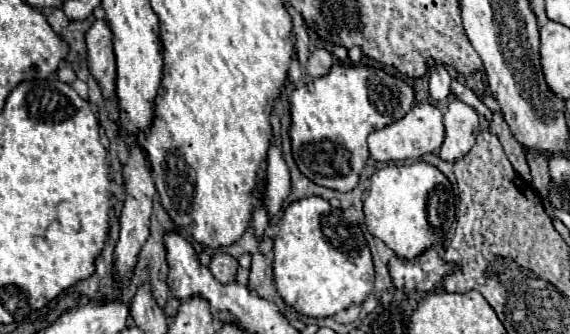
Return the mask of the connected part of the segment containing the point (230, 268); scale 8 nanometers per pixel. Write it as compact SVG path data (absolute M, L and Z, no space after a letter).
M215 254L211 258L211 264L209 264L209 270L211 274L221 282L221 284L229 284L229 282L235 282L235 276L237 276L237 260L229 254Z

